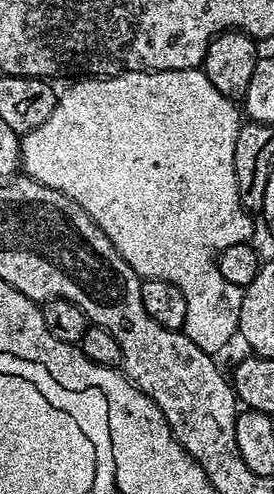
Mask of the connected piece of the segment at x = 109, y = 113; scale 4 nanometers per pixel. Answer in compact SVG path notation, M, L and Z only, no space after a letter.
M200 67L189 70L161 70L160 72L123 72L119 76L106 78L79 78L74 81L72 88L58 93L55 109L37 130L26 133L19 145L19 159L21 168L32 180L39 184L50 184L58 192L63 192L77 206L86 208L87 213L95 218L95 224L113 242L117 254L125 258L125 262L133 265L135 273L143 280L168 280L173 286L181 286L181 294L185 294L185 310L187 311L187 324L203 328L207 336L219 336L219 344L228 342L235 332L239 330L241 318L241 298L244 289L233 286L221 278L219 269L219 255L229 246L246 244L252 239L255 224L252 213L244 208L241 194L237 190L237 174L233 170L233 150L237 146L237 134L241 127L241 112L236 101L225 97L209 82L209 78Z

